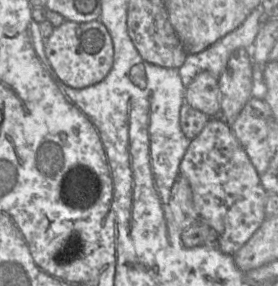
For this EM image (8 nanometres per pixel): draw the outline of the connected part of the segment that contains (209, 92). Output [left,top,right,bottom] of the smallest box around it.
[184,71,221,117]

